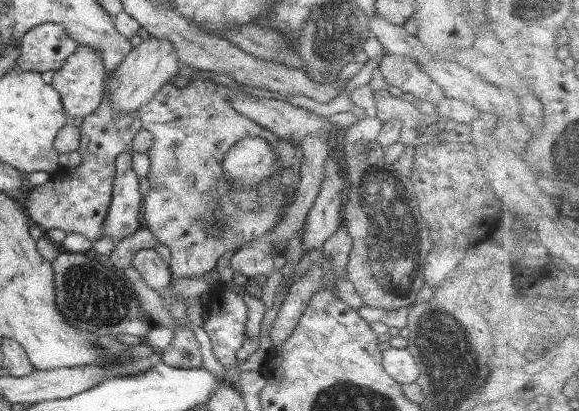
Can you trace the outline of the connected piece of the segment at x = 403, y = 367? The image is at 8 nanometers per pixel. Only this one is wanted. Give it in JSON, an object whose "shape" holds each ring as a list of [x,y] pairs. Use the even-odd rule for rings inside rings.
{"shape":[[[391,347],[382,351],[382,364],[398,384],[413,383],[419,377],[419,368],[407,348]]]}

